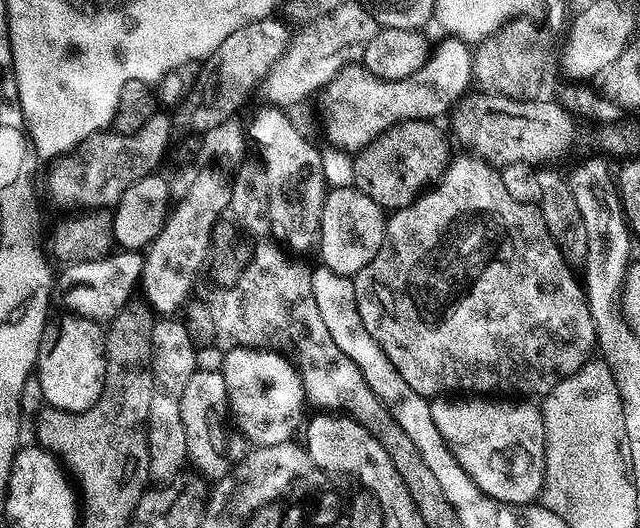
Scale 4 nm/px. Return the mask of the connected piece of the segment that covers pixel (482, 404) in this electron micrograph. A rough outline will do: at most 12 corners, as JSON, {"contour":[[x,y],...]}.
{"contour":[[434,397],[464,473],[532,503],[546,472],[537,402]]}

